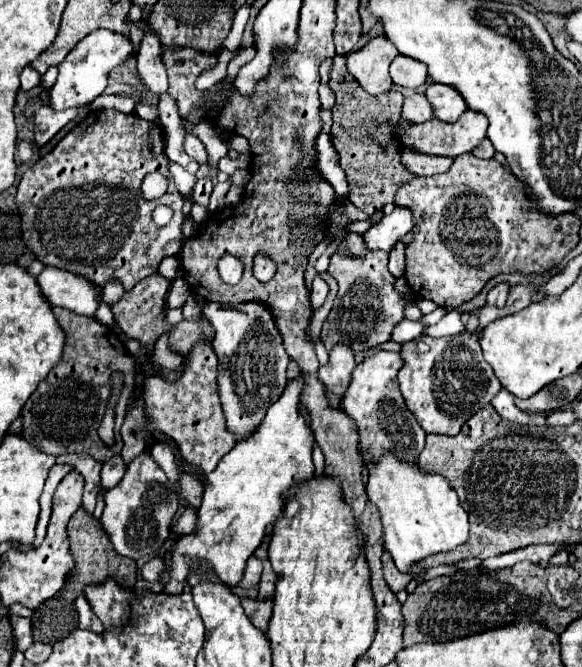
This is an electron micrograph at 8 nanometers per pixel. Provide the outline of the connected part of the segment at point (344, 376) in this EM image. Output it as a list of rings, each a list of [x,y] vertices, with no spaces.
[[[338,344],[330,352],[330,362],[326,366],[320,366],[320,380],[324,386],[342,396],[350,384],[350,374],[354,370],[354,354],[350,348],[344,348],[344,344]]]

